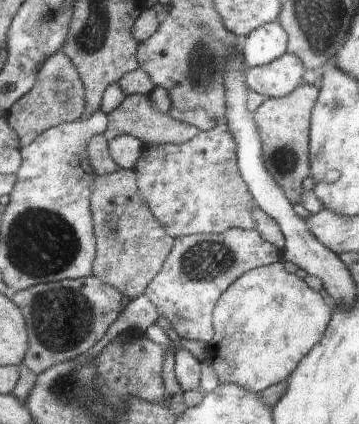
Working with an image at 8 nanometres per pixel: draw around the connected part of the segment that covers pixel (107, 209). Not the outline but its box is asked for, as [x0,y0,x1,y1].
[90,168,175,297]

